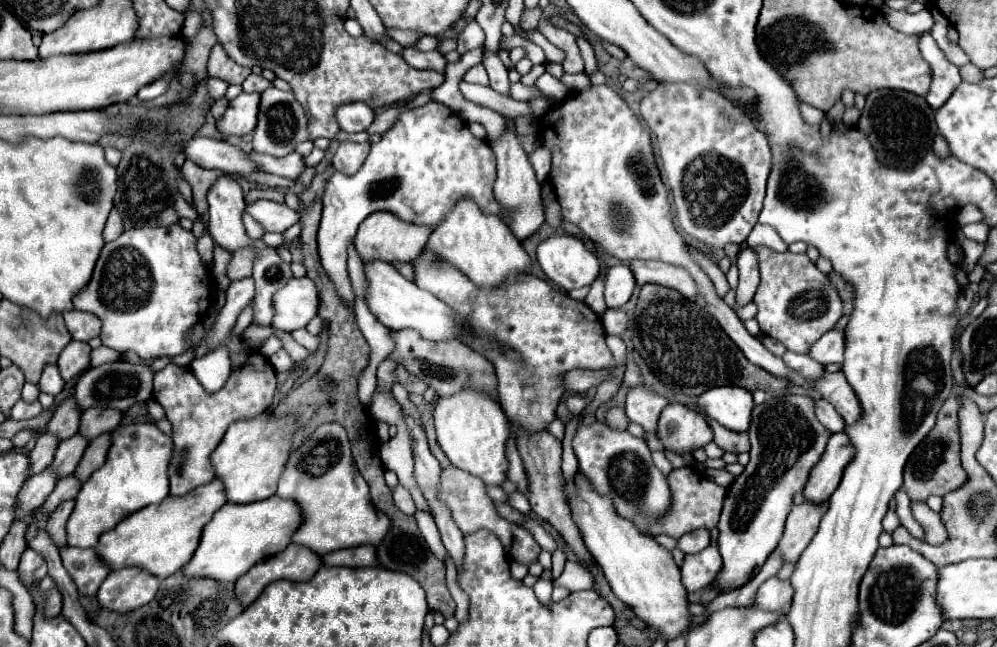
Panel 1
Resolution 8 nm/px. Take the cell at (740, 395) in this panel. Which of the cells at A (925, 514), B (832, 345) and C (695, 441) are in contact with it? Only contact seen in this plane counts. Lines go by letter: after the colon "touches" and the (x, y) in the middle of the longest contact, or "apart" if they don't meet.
A: apart
B: apart
C: touches (703, 412)

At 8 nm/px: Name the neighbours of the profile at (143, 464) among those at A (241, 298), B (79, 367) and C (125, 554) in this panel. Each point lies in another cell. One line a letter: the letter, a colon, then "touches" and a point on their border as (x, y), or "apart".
A: touches (168, 464)
B: apart
C: touches (128, 516)

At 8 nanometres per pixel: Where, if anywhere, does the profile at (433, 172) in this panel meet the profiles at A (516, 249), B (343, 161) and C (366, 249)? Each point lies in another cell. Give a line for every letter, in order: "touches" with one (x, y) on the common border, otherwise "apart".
A: touches (474, 201)
B: touches (359, 169)
C: touches (396, 217)

